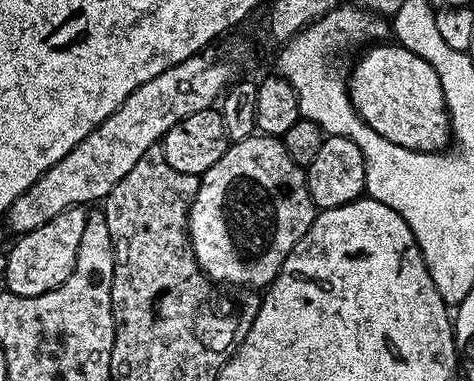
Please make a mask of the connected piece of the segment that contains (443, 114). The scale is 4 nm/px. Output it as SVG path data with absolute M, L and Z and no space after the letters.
M388 41L369 46L364 53L365 55L357 61L352 75L350 71L346 79L352 108L356 110L361 121L370 125L374 133L394 141L394 145L402 145L411 151L445 150L450 143L452 117L448 113L448 106L442 93L442 81L438 81L438 73L434 73L434 69L410 49L393 45Z

